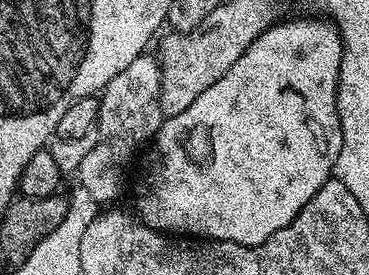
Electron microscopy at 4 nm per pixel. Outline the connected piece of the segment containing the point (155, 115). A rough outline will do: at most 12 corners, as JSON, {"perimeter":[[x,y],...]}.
{"perimeter":[[139,55],[100,92],[96,144],[74,172],[112,205],[166,118],[160,60]]}

